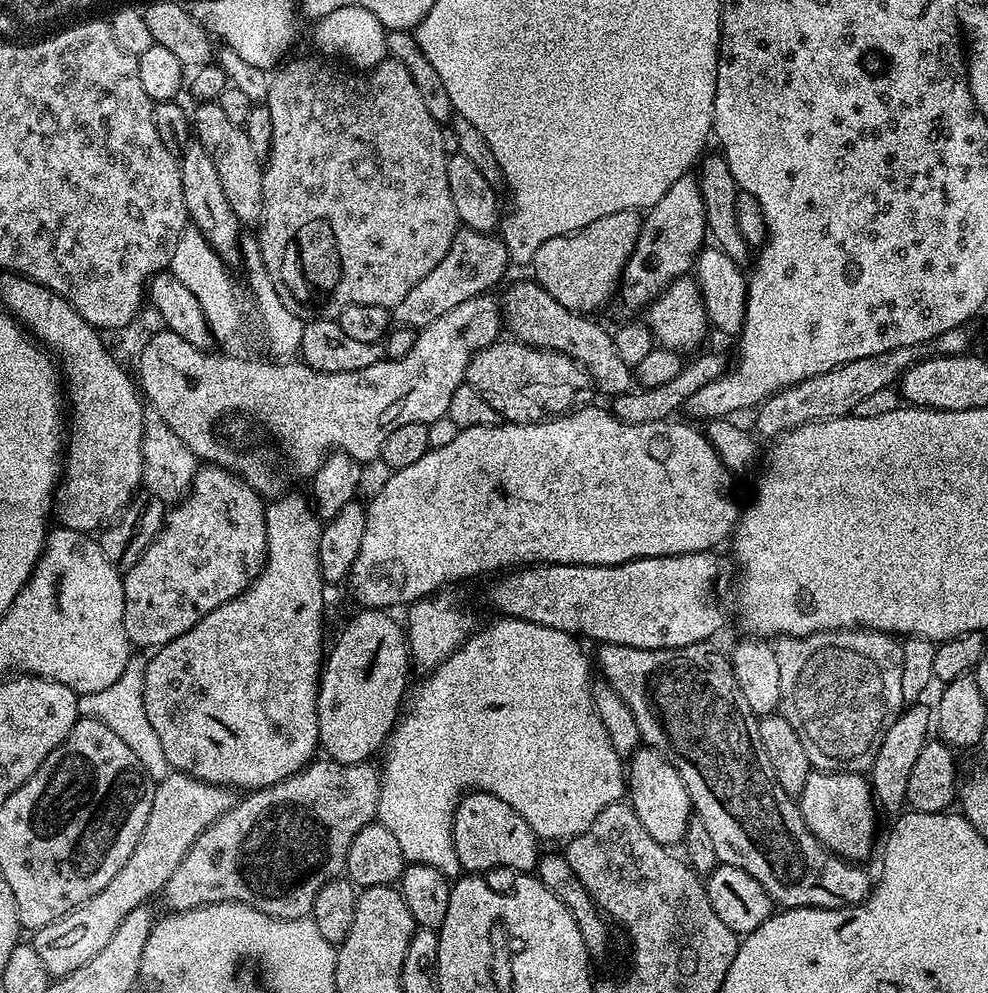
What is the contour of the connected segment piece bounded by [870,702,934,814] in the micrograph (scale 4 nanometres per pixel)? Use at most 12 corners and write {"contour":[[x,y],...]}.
{"contour":[[905,707],[880,740],[870,769],[873,797],[896,814],[934,716]]}

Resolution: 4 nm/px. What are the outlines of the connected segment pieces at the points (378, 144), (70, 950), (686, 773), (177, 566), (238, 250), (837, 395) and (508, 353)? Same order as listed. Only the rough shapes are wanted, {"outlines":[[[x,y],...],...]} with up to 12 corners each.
{"outlines":[[[395,58],[268,81],[260,261],[338,222],[340,300],[450,250],[445,129]],[[172,770],[126,866],[31,933],[49,977],[74,974],[130,910],[163,893],[233,789]],[[600,644],[720,863],[781,909],[863,904],[762,750],[731,659]],[[225,468],[123,573],[129,645],[155,650],[241,596],[265,501]],[[207,148],[178,157],[191,227],[225,264],[242,260],[242,225]],[[964,328],[791,384],[755,409],[775,438],[855,413],[910,366],[969,351]],[[497,342],[464,375],[501,421],[539,424],[594,396],[560,352]]]}

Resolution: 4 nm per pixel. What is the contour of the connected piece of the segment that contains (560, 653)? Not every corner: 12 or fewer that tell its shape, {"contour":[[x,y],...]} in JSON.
{"contour":[[511,618],[427,673],[378,822],[449,878],[461,796],[567,842],[626,792],[581,641]]}

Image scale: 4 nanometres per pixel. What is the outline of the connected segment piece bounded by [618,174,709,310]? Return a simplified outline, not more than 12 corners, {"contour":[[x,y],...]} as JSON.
{"contour":[[699,179],[643,213],[619,299],[647,309],[708,235]]}

